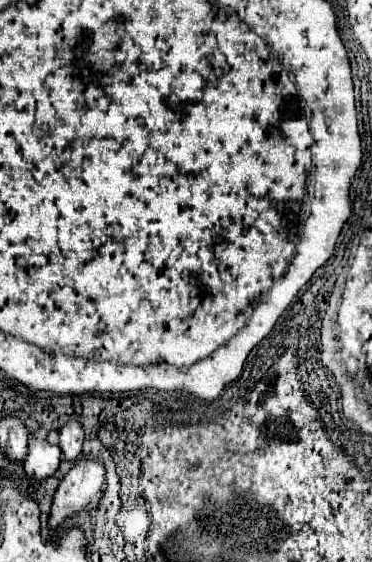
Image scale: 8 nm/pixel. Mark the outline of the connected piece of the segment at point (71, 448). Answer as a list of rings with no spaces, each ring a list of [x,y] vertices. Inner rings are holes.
[[[69,421],[59,431],[59,447],[63,451],[65,461],[77,461],[83,447],[83,429],[79,421]]]

